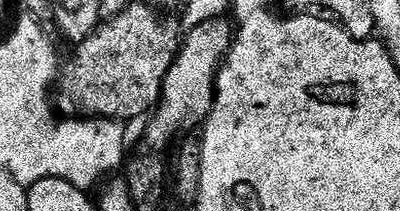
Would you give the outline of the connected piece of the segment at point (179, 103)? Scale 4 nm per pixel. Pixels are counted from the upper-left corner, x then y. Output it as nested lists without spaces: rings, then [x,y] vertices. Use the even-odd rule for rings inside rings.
[[[222,17],[203,21],[203,25],[195,25],[195,29],[188,31],[182,38],[175,61],[161,86],[161,101],[155,108],[155,114],[148,120],[149,143],[153,146],[150,148],[161,149],[157,147],[167,146],[176,135],[181,137],[192,132],[196,123],[197,126],[204,124],[213,107],[217,73],[229,54],[234,34],[234,24],[228,18]]]

